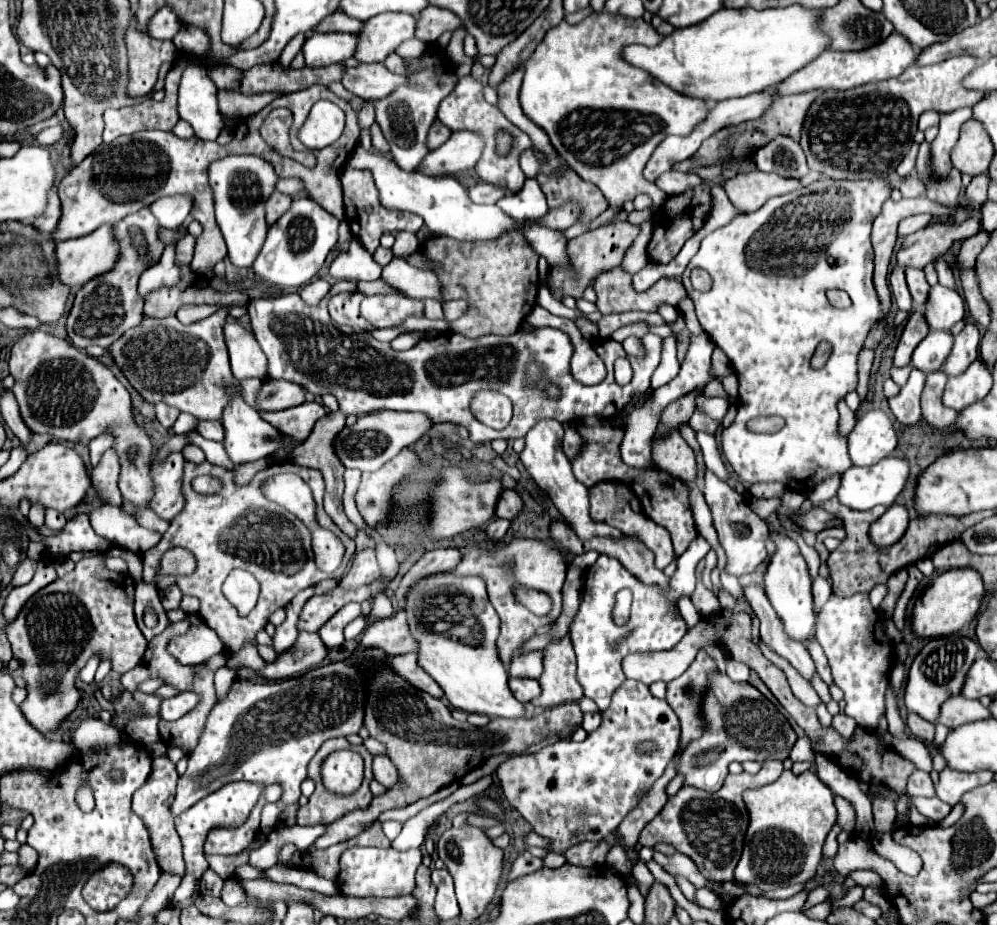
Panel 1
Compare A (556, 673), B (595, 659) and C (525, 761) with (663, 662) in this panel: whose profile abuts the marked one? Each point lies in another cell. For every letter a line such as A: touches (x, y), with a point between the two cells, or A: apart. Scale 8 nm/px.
A: apart
B: touches (648, 652)
C: touches (638, 680)

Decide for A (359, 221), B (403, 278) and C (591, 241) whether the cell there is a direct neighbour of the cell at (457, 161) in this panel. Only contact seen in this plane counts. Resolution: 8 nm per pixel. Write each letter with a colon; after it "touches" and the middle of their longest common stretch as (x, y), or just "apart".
A: apart
B: apart
C: apart

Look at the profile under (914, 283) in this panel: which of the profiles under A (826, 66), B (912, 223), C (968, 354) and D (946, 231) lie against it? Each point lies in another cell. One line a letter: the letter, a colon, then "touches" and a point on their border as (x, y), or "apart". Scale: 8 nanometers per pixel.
A: apart
B: apart
C: apart
D: touches (913, 266)

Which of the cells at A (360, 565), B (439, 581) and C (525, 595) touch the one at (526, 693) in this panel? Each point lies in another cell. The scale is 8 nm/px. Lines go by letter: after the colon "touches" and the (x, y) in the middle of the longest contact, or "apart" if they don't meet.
A: apart
B: touches (513, 694)
C: apart

